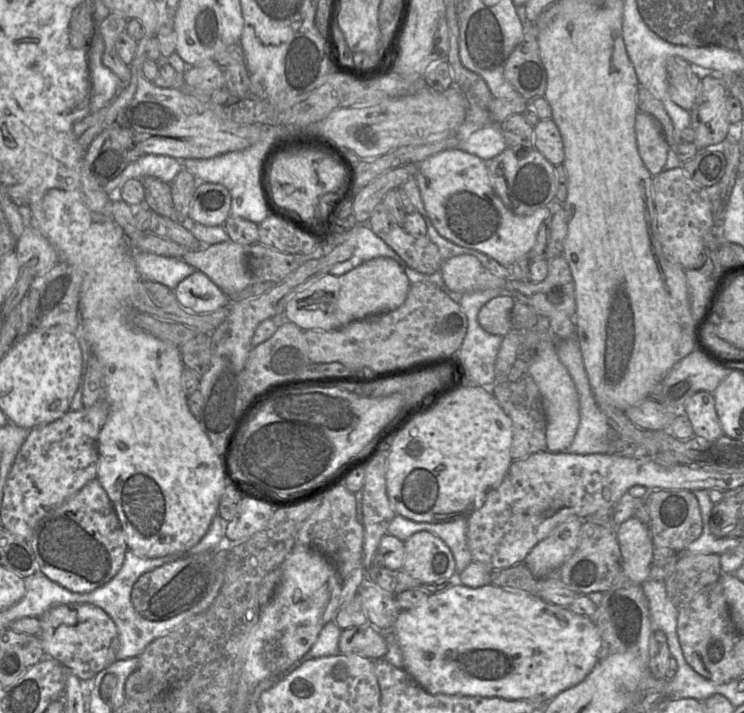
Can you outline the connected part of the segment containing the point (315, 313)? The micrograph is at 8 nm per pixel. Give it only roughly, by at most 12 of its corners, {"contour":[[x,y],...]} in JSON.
{"contour":[[394,259],[309,279],[284,316],[337,330],[397,309],[410,287]]}

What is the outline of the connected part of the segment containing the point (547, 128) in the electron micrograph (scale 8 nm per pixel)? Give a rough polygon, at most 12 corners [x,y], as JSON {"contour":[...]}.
{"contour":[[552,119],[534,125],[533,146],[554,166],[565,154]]}

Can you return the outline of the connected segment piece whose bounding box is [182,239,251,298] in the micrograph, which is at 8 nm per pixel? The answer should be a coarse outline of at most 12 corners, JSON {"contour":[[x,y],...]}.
{"contour":[[230,239],[182,259],[229,298],[251,280],[246,246]]}

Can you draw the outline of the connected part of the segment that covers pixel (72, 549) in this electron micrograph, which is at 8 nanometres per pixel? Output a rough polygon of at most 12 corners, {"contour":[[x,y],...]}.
{"contour":[[97,479],[29,539],[39,572],[76,593],[112,580],[128,546]]}

